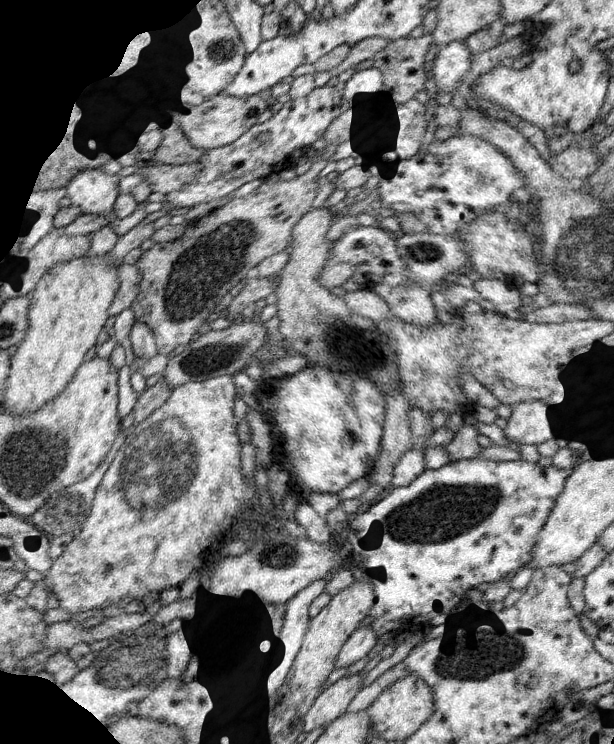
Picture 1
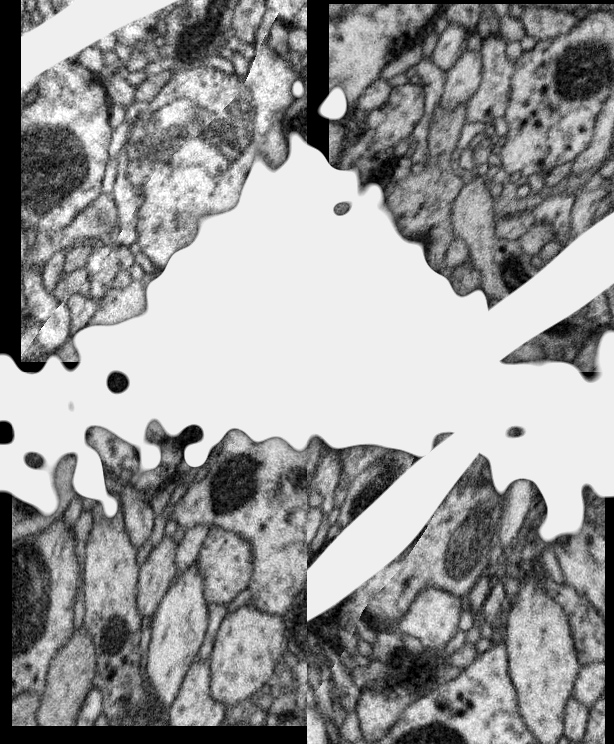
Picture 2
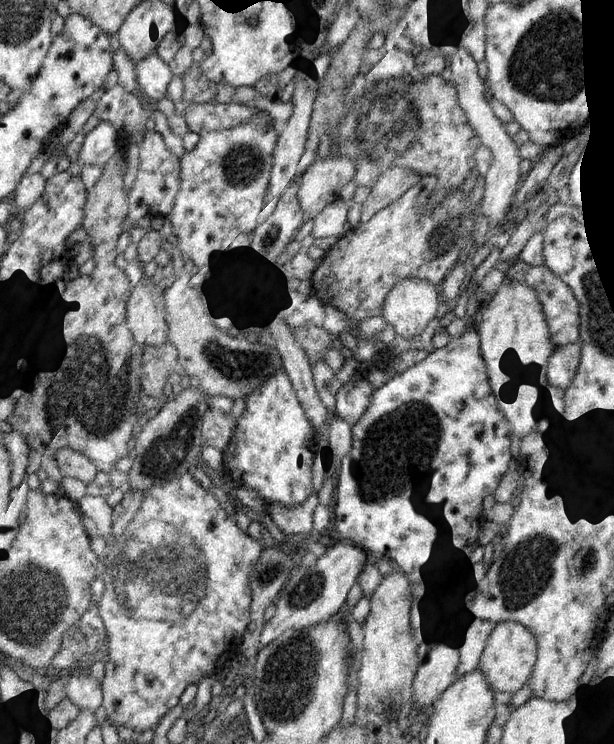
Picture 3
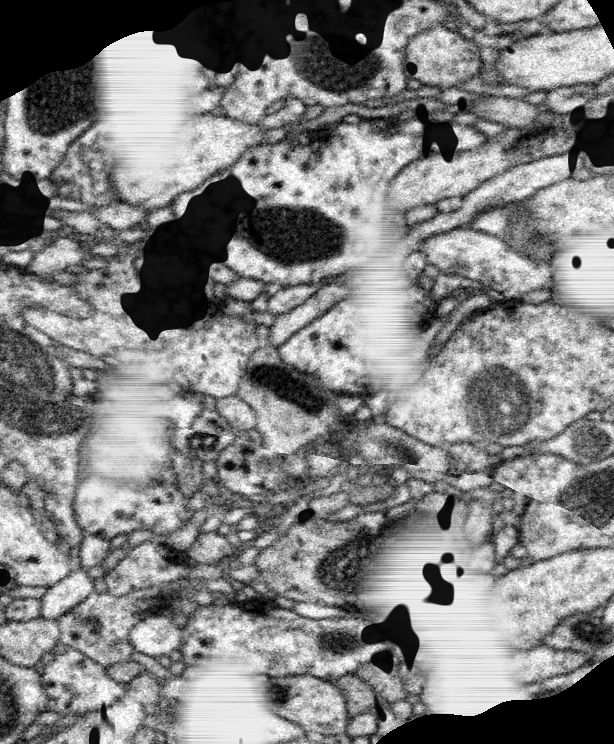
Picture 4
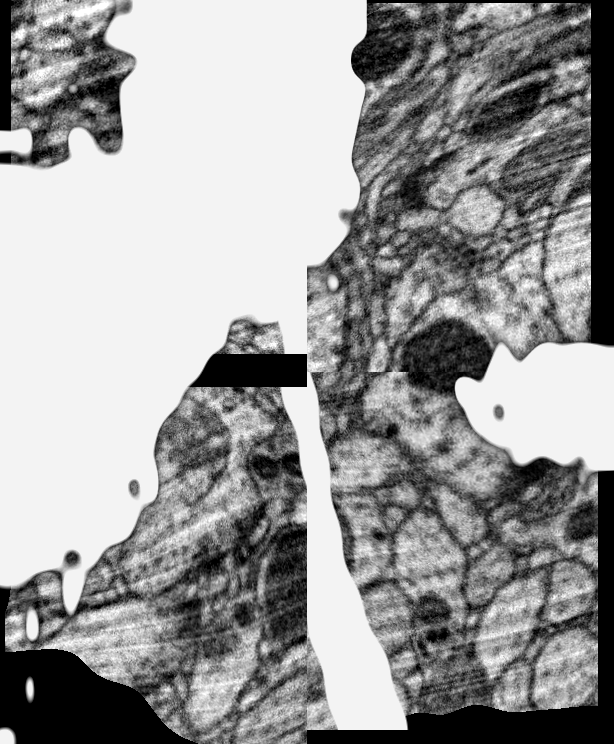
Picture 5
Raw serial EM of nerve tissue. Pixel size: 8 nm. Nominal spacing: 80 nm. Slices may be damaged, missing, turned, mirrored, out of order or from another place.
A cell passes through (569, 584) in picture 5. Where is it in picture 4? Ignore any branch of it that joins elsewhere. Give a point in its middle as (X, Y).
(436, 56)

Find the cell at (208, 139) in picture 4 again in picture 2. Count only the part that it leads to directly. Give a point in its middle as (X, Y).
(542, 658)

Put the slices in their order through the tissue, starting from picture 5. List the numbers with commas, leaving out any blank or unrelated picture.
5, 2, 3, 1, 4

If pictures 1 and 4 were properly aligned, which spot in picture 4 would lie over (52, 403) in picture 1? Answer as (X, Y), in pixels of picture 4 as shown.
(580, 551)

